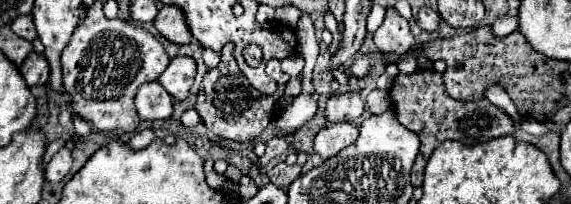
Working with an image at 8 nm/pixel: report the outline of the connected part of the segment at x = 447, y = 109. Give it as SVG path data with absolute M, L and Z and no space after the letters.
M433 68L417 70L409 76L399 74L393 80L389 94L391 94L393 108L397 110L399 122L403 126L407 126L411 132L415 132L421 140L421 148L419 148L419 154L417 154L413 170L411 170L413 186L421 186L425 164L427 164L429 156L433 154L433 150L437 148L437 144L441 144L445 140L457 140L463 144L479 144L479 142L489 142L493 138L509 136L515 132L513 120L505 112L501 112L497 106L493 106L489 100L479 100L479 102L453 100L445 92L443 74L435 72Z

